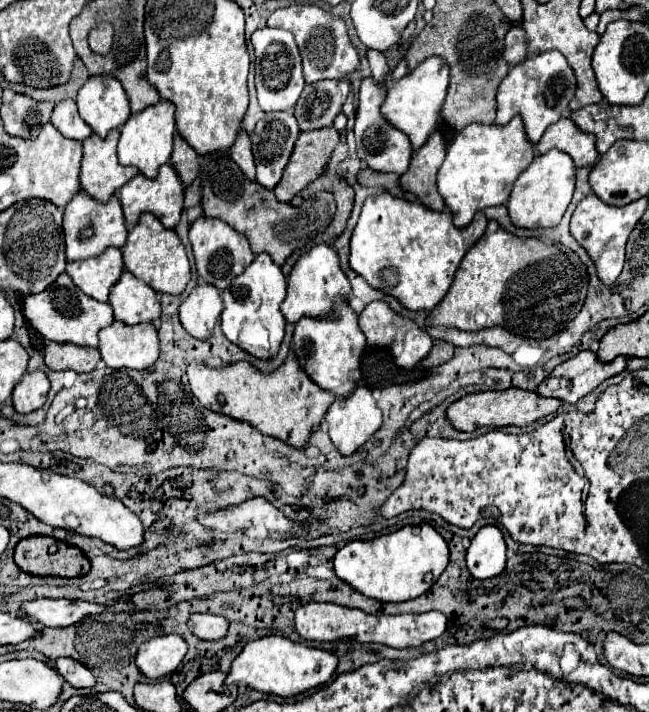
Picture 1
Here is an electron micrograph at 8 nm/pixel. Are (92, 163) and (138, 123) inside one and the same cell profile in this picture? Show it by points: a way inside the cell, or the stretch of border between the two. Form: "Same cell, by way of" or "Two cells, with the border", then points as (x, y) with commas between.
Two cells, with the border (120, 129), (120, 138), (118, 141), (117, 152), (118, 161), (123, 166), (136, 166), (140, 170), (140, 173)

